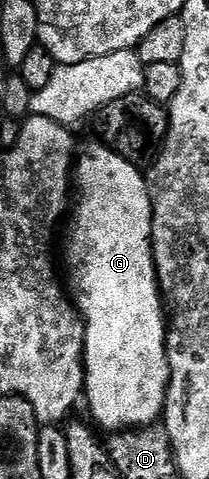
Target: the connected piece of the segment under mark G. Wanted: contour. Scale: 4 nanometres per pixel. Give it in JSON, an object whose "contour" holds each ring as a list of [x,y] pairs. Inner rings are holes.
{"contour":[[[95,142],[76,160],[76,203],[72,208],[72,216],[73,212],[74,221],[70,224],[70,237],[66,240],[66,268],[70,271],[68,288],[73,303],[86,323],[85,403],[90,403],[90,412],[95,420],[93,423],[99,429],[107,428],[110,434],[153,425],[157,421],[154,419],[163,415],[170,381],[170,363],[166,353],[168,316],[164,311],[164,297],[154,269],[154,215],[150,188],[139,165],[128,162],[105,144]]]}

